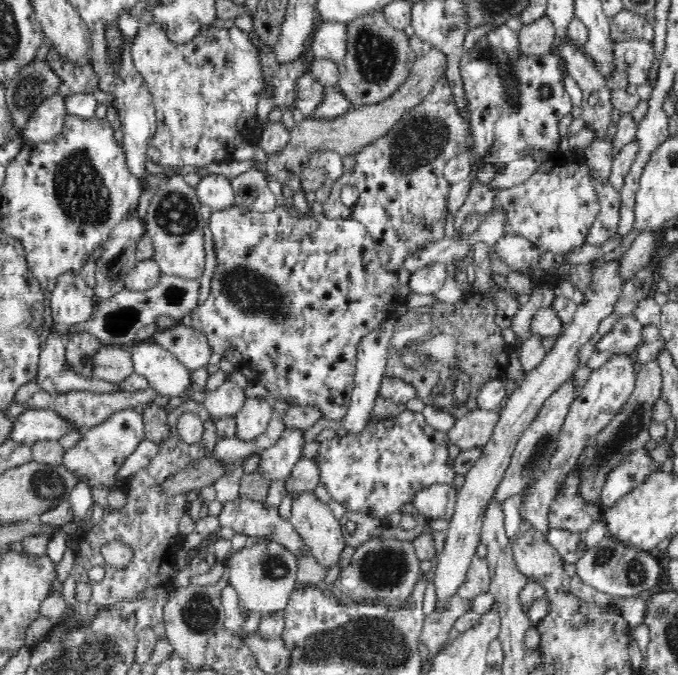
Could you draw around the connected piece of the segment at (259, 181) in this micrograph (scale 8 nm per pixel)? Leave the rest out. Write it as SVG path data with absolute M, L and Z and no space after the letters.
M250 169L239 174L231 179L231 185L237 205L261 213L275 209L277 199L260 170Z

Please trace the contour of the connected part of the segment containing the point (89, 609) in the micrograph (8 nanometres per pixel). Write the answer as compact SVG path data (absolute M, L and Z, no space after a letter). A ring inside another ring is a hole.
M193 399L172 410L167 415L167 423L169 424L169 435L158 443L158 454L150 460L145 468L134 472L132 476L130 475L130 480L127 480L128 483L123 486L126 504L120 510L107 508L104 516L100 518L100 522L94 524L90 532L83 532L84 538L78 544L78 552L76 552L70 576L62 582L62 588L58 591L66 601L68 608L72 610L72 614L53 624L50 632L54 635L70 633L80 629L84 624L90 624L108 606L114 606L118 602L134 602L138 598L138 594L146 587L166 585L172 582L181 571L175 561L178 558L178 552L182 550L182 546L186 542L185 536L182 536L178 530L180 530L182 516L187 514L189 510L189 503L186 500L187 492L169 494L162 486L170 476L178 474L180 470L186 470L194 460L210 454L220 438L216 432L215 420L210 417L208 409L202 402L195 402ZM185 412L197 412L200 419L204 421L204 436L196 444L186 444L178 434L178 417ZM114 540L120 540L132 548L132 560L122 570L110 566L102 558L102 552L100 552L104 544L114 542ZM93 567L104 569L103 580L90 580L89 571ZM78 582L85 582L91 586L91 596L86 602L76 599L75 588Z

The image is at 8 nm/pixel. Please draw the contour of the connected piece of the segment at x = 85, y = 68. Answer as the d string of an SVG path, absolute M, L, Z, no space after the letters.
M52 46L46 56L46 65L54 71L60 80L56 95L62 99L76 94L96 94L101 91L101 76L94 71L93 64L77 64L67 60Z

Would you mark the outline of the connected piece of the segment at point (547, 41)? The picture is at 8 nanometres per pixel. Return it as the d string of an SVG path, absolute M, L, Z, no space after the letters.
M548 16L523 27L518 33L518 53L522 57L542 57L553 53L556 32Z

